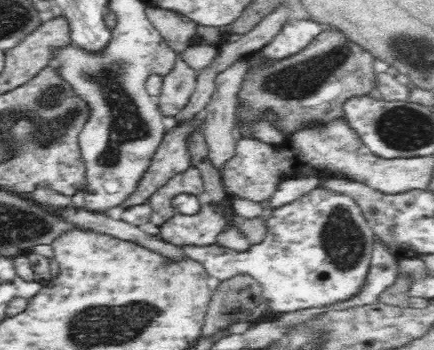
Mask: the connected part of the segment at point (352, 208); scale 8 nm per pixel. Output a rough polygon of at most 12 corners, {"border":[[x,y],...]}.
{"border":[[319,186],[273,210],[245,252],[179,247],[277,314],[357,296],[376,236]]}

